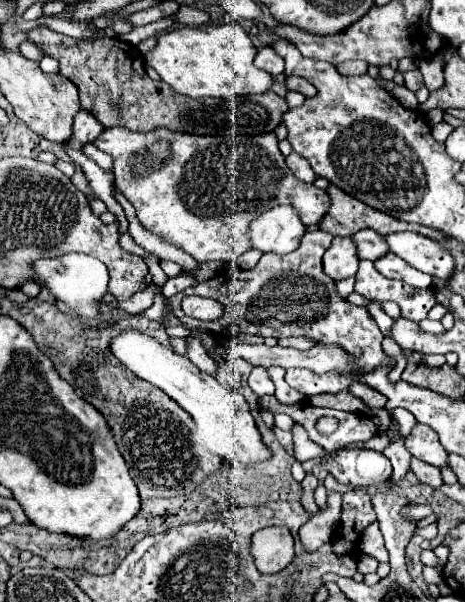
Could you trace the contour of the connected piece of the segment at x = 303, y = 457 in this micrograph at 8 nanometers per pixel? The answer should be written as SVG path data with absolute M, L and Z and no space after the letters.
M294 423L292 437L294 437L294 457L296 457L298 463L306 463L314 457L328 455L328 451L324 451L320 445L316 445L314 441L308 439L308 433L298 423Z

